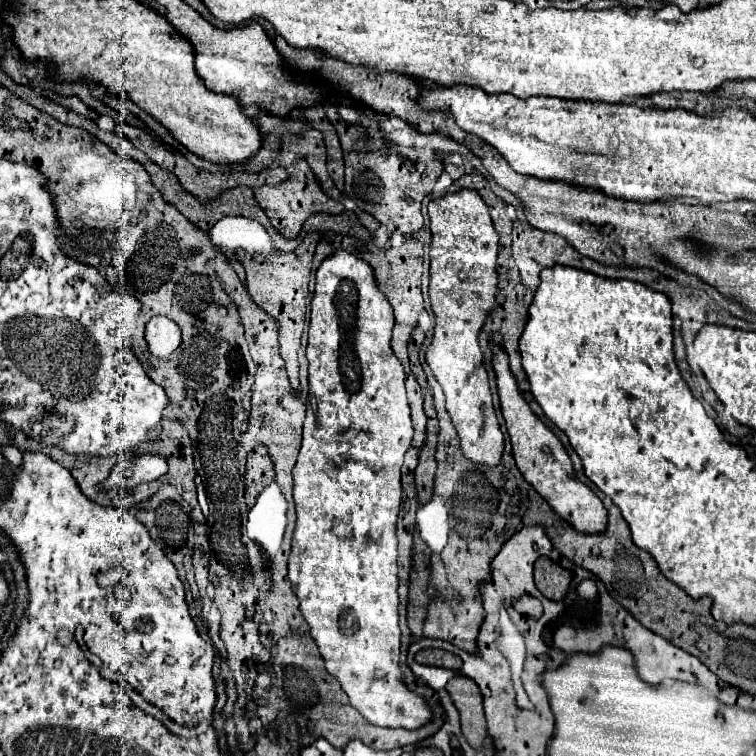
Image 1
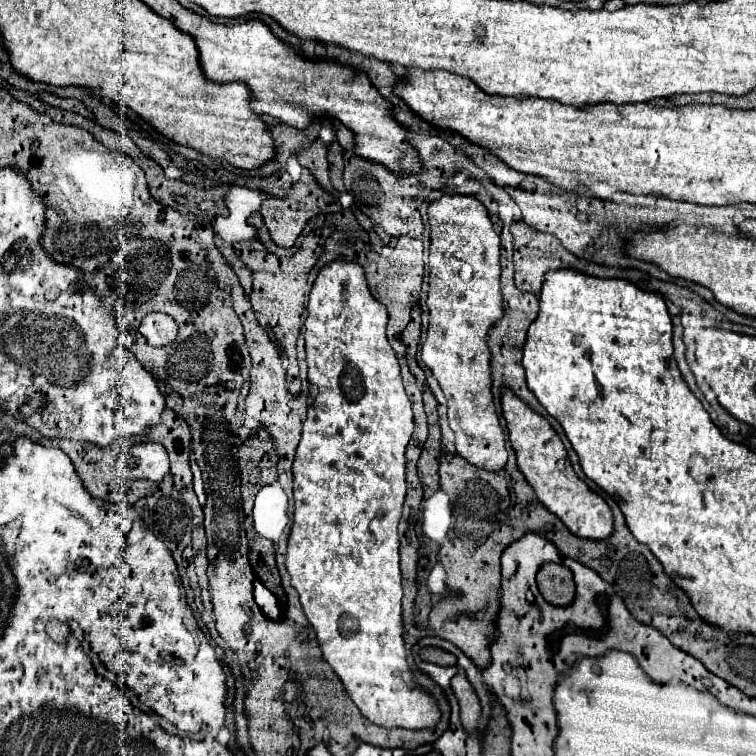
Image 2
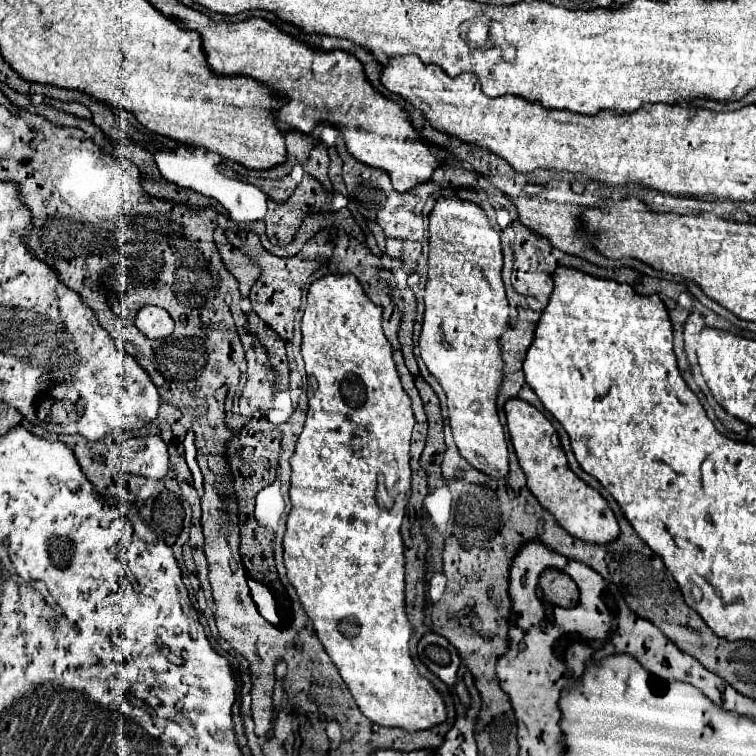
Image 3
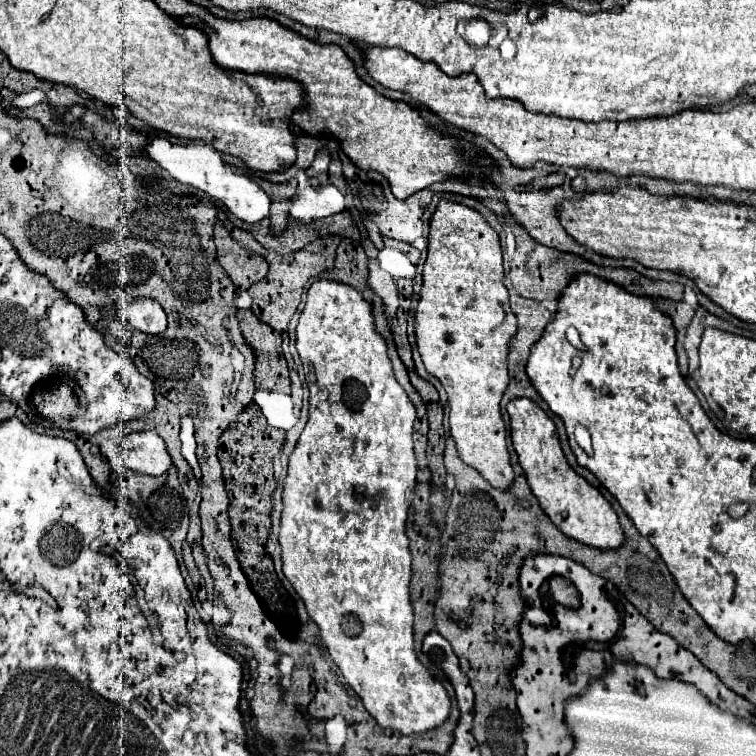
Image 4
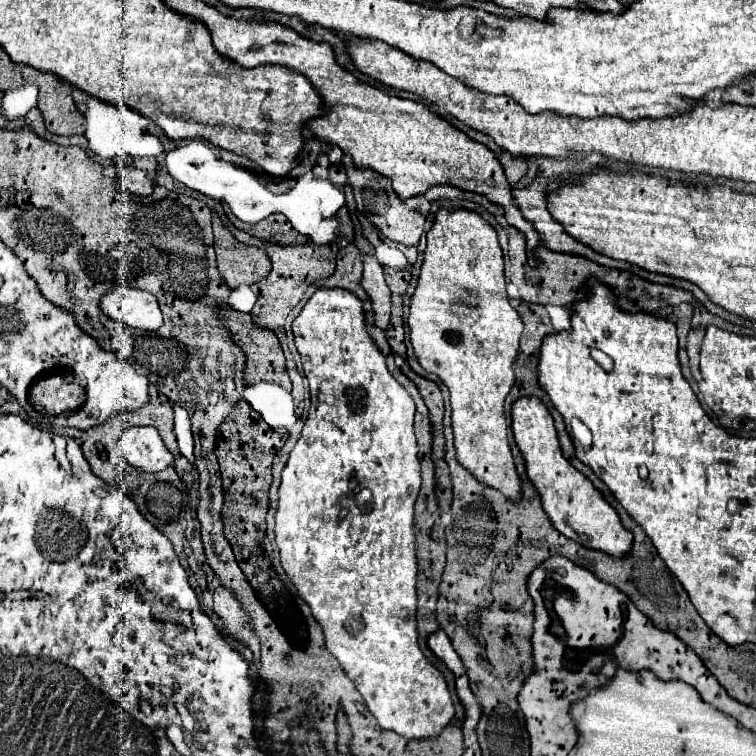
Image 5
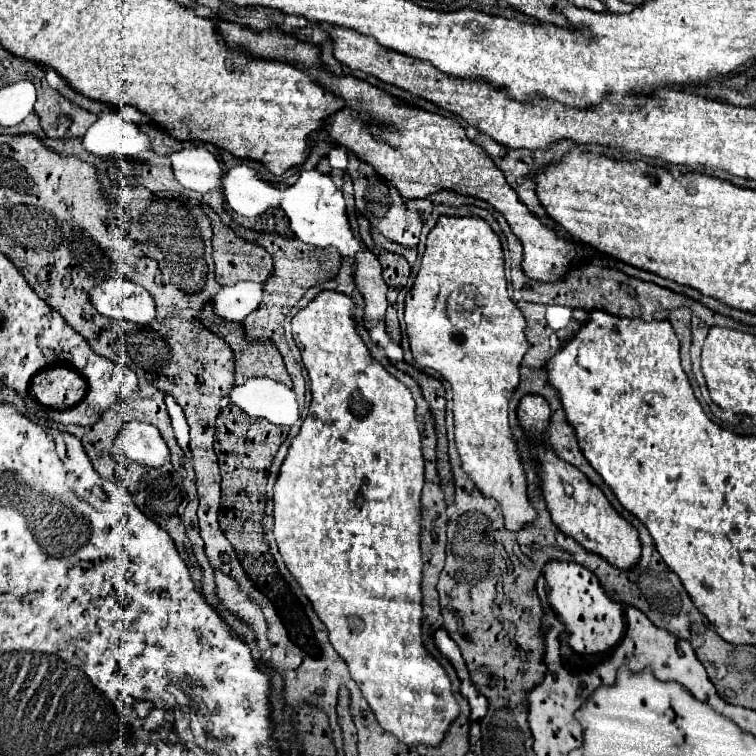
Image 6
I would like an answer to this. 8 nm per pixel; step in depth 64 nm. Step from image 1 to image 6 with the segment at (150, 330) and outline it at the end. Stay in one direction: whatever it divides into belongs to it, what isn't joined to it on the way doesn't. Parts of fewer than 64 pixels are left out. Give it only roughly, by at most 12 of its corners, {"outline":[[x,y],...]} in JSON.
{"outline":[[126,278],[92,286],[102,316],[140,326],[155,320],[152,296]]}

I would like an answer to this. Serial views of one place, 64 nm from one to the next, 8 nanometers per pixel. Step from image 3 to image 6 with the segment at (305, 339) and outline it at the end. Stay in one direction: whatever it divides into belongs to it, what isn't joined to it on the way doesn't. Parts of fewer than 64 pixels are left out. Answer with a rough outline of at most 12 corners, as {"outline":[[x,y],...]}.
{"outline":[[352,298],[292,318],[280,554],[380,726],[460,716],[422,642],[424,458]]}

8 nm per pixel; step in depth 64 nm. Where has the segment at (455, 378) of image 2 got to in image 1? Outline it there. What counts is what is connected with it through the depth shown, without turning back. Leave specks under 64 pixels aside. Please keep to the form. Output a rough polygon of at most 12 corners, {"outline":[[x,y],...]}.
{"outline":[[476,190],[430,200],[424,360],[474,464],[498,466],[478,334],[498,232]]}

